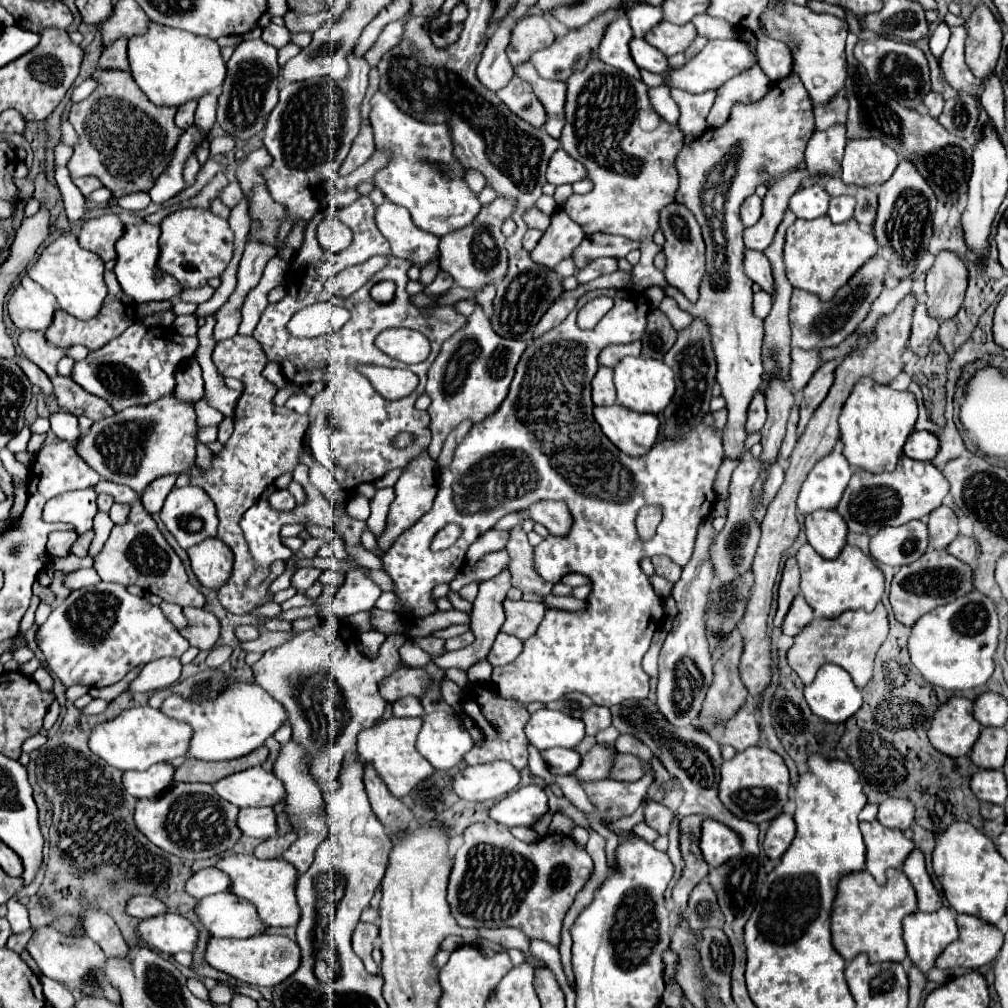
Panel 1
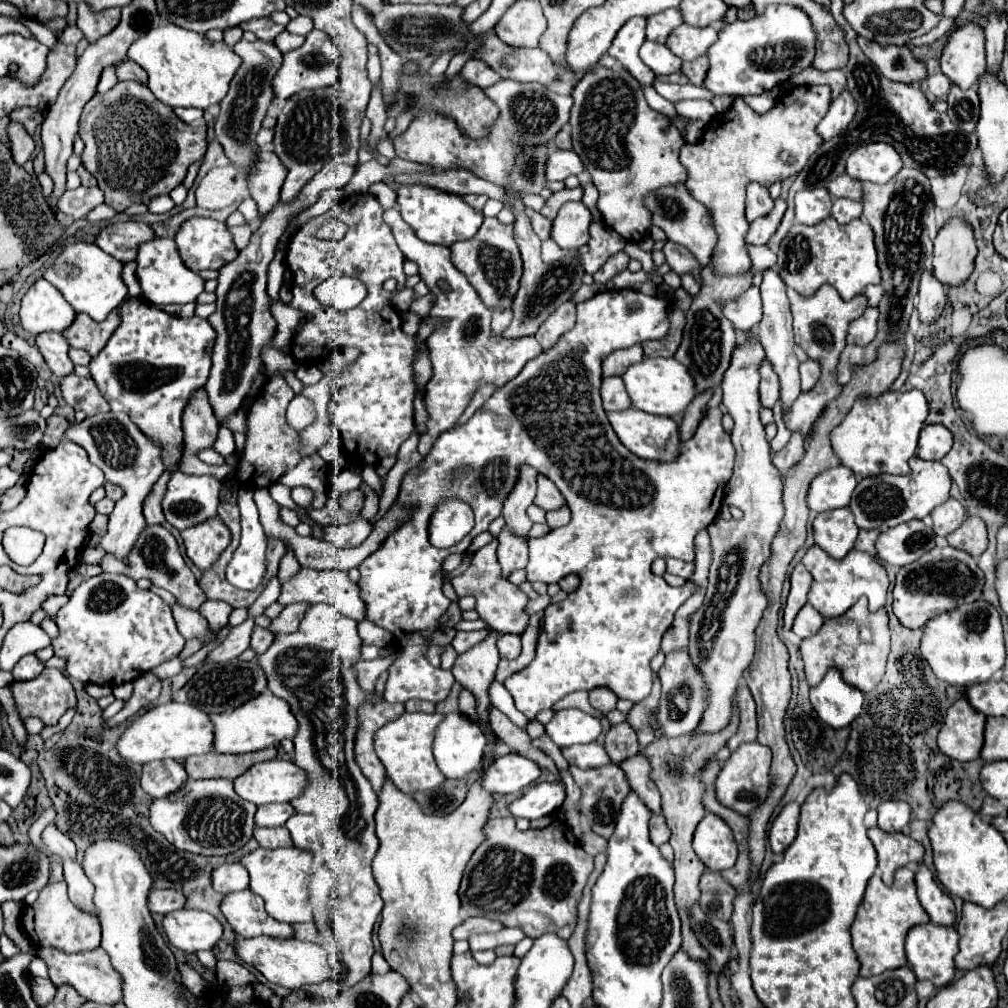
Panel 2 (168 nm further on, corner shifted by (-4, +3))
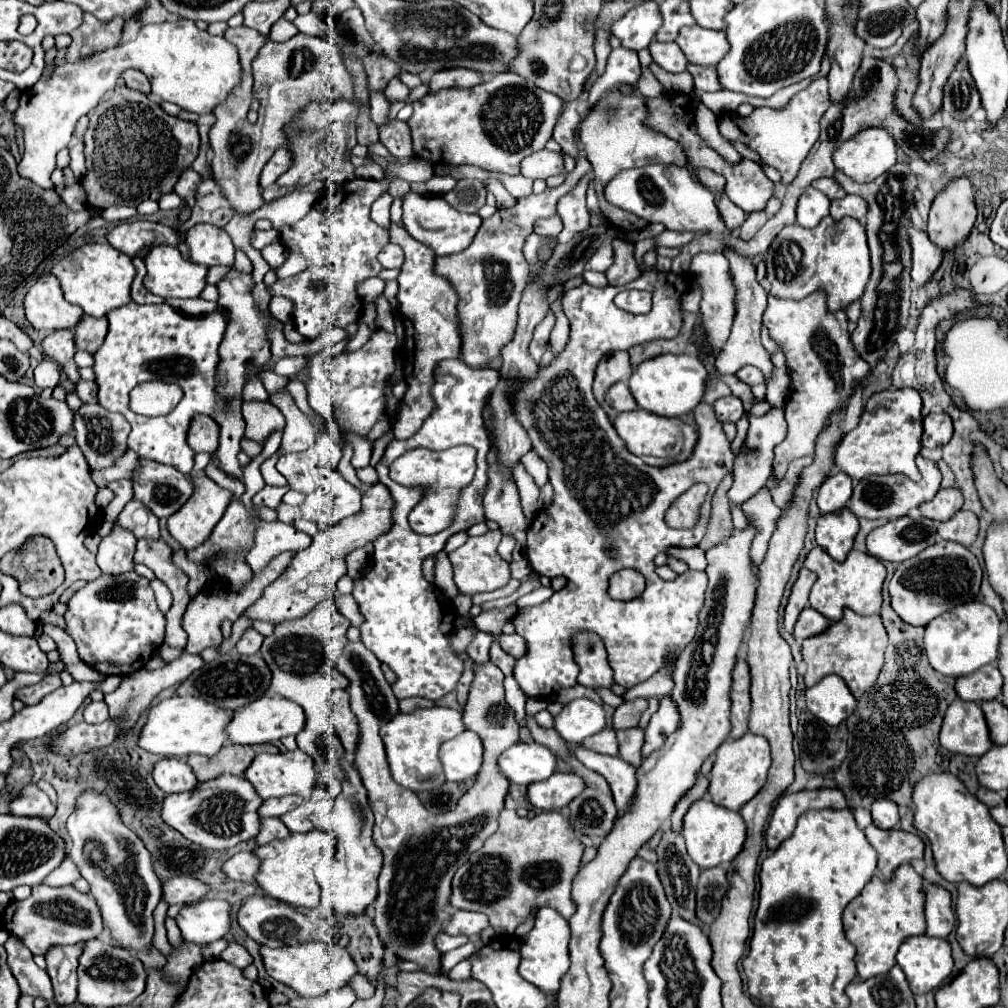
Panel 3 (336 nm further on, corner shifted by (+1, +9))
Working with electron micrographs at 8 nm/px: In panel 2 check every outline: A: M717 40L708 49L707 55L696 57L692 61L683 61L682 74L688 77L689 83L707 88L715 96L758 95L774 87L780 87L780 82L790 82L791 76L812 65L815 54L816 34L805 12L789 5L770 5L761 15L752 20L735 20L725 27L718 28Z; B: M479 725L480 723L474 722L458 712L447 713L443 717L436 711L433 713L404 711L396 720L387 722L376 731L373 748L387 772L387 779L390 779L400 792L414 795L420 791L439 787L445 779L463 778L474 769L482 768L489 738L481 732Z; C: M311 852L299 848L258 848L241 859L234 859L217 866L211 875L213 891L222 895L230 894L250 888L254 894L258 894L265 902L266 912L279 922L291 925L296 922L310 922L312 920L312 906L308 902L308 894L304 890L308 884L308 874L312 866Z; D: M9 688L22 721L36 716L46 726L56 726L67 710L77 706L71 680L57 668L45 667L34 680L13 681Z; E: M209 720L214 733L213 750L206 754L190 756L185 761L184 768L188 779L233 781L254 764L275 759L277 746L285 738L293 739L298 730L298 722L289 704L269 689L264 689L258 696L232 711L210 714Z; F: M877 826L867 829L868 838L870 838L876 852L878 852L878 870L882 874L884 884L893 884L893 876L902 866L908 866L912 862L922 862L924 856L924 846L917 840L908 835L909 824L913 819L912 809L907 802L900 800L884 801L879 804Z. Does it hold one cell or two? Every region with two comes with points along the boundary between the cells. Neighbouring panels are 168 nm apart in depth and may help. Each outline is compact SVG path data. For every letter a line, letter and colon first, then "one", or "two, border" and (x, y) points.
A: two, border (706, 55), (708, 66), (702, 80), (703, 86)
B: two, border (443, 717), (434, 729), (431, 749), (435, 764), (445, 778)
C: two, border (238, 859), (238, 862), (248, 872), (250, 887)
D: one
E: two, border (276, 746), (249, 751), (245, 754), (222, 754), (213, 748)
F: two, border (877, 826), (885, 831), (907, 833)

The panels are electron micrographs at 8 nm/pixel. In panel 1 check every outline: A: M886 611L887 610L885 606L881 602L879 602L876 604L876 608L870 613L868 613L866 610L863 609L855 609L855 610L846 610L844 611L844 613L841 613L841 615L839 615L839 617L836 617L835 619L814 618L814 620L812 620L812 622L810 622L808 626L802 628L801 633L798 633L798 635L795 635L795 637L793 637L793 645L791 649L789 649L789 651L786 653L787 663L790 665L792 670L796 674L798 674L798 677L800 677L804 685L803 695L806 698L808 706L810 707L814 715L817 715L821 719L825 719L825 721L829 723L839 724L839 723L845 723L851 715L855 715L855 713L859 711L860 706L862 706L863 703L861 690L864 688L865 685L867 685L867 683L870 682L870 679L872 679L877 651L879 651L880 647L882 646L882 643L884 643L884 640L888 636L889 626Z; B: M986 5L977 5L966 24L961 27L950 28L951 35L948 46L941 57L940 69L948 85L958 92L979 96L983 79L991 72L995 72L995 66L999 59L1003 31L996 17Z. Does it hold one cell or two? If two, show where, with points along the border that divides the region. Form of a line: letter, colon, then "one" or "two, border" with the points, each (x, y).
A: two, border (804, 686), (811, 682), (815, 674), (825, 664), (833, 663), (838, 664), (861, 689)
B: two, border (964, 26), (966, 31), (964, 42), (965, 63), (982, 80)

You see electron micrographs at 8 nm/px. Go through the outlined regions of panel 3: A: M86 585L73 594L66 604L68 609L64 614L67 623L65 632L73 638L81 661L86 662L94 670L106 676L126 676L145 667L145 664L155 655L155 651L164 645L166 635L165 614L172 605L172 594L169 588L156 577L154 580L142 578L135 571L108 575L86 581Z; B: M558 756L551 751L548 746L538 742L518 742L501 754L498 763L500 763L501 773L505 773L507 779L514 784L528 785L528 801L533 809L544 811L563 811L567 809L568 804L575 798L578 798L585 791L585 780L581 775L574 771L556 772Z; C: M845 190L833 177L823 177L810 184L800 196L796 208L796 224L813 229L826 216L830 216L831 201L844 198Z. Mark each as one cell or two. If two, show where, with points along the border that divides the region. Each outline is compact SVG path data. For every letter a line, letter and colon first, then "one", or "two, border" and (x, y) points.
A: two, border (150, 581), (149, 584), (158, 609), (164, 615)
B: two, border (556, 772), (543, 780), (528, 785)
C: two, border (810, 186), (812, 185), (818, 189), (830, 201)

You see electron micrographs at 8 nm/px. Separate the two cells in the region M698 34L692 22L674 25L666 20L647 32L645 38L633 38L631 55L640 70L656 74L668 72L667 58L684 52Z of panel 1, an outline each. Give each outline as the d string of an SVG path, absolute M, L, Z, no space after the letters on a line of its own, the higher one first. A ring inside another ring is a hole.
M662 20L653 30L647 32L645 40L669 58L684 52L695 41L697 35L698 30L692 22L674 25Z
M633 38L630 43L631 55L640 70L656 74L668 72L668 61L659 49L650 45L645 38Z

